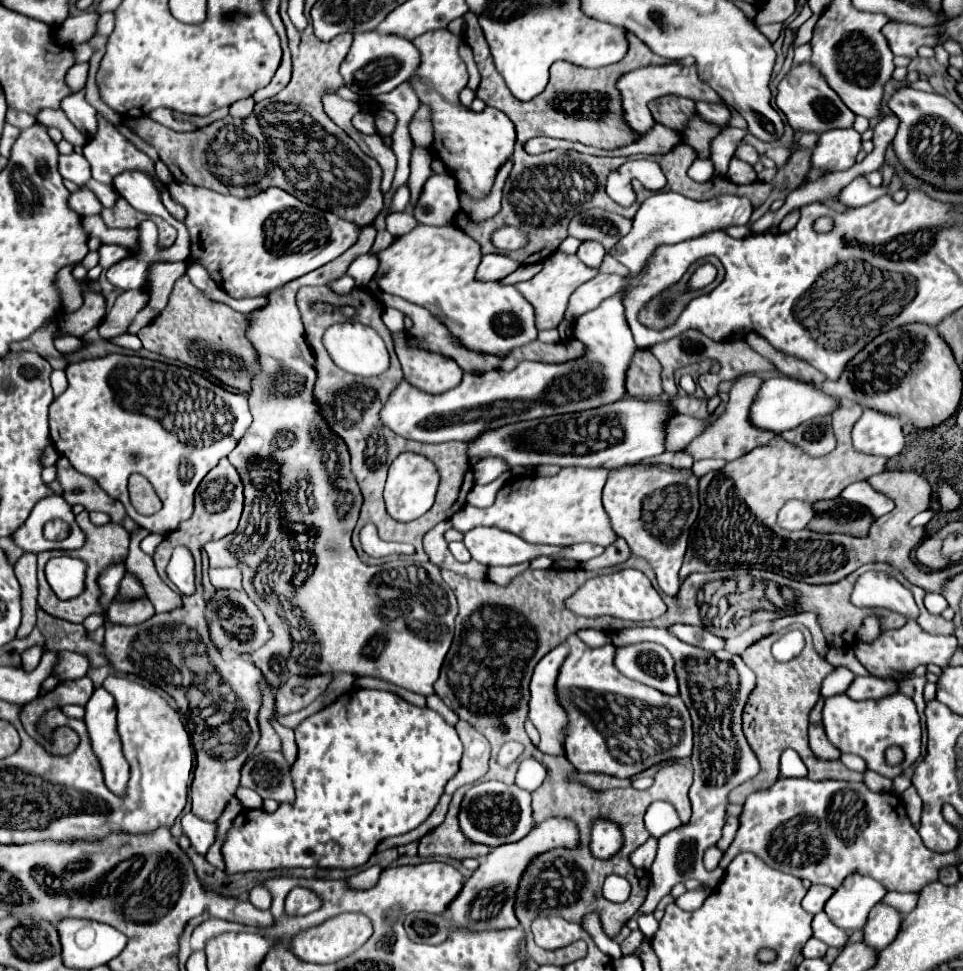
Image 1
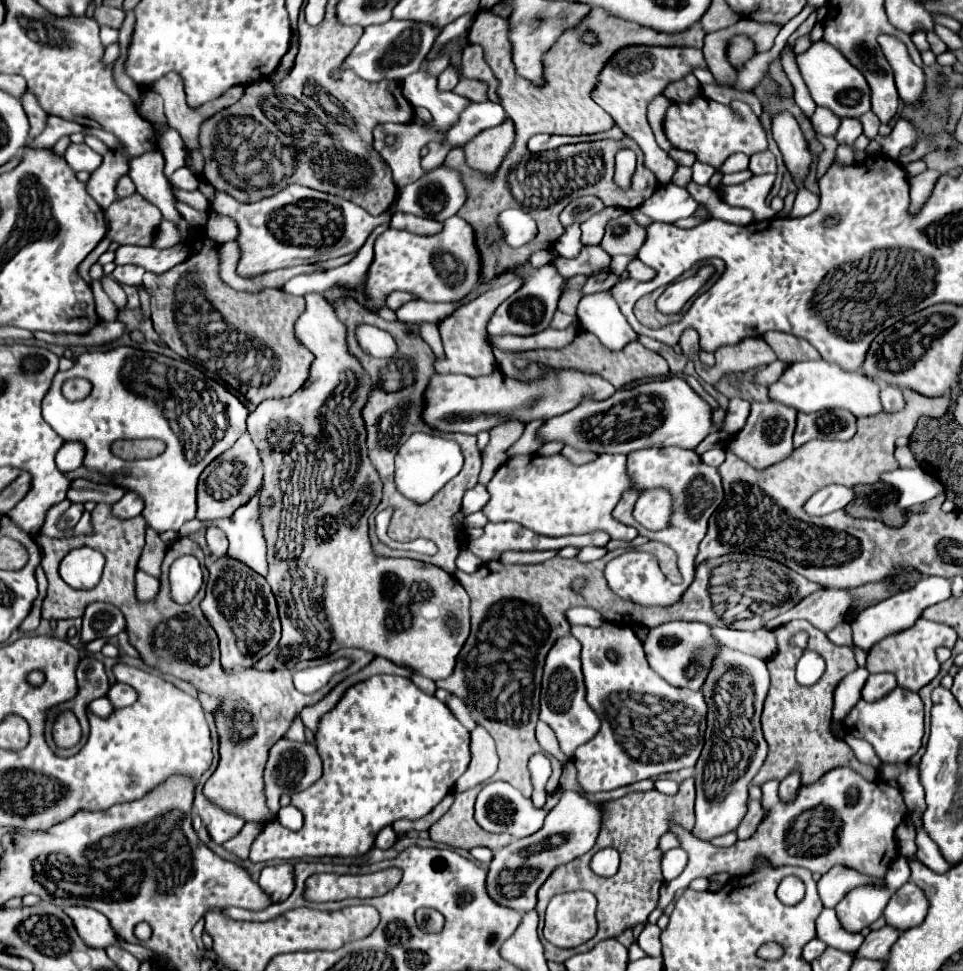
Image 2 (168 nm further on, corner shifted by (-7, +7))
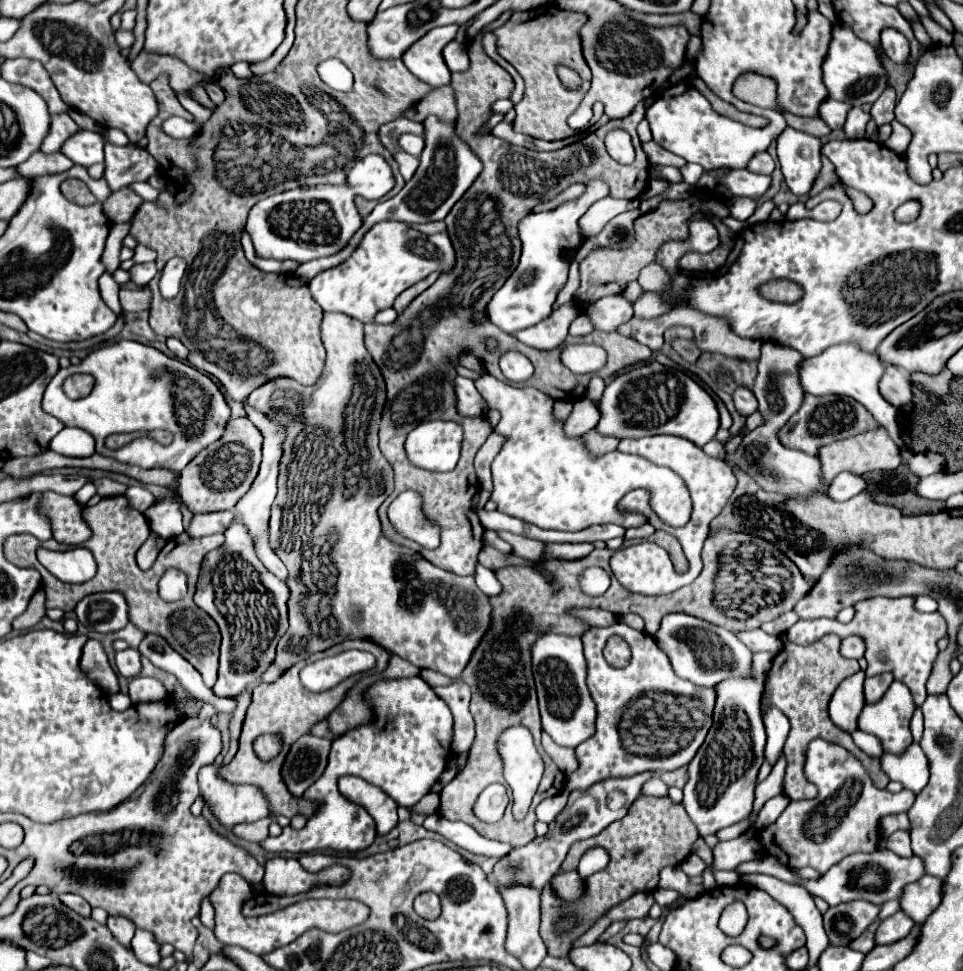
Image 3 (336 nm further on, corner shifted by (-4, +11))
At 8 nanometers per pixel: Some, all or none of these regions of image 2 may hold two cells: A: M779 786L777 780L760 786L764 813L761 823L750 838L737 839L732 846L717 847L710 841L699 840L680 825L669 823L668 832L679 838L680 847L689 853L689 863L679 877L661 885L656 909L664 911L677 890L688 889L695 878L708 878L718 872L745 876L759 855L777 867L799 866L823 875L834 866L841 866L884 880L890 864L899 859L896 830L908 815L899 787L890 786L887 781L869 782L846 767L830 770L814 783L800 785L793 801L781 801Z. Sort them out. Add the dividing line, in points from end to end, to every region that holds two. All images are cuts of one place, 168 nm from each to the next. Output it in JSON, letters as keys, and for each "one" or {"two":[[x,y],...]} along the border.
{"A":"one"}

